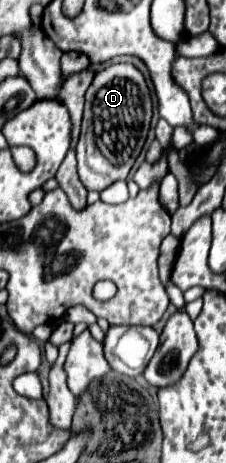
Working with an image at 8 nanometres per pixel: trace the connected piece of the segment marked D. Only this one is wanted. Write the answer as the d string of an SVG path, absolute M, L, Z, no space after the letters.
M116 63L116 65L108 65L106 69L94 75L94 81L86 91L86 105L84 105L84 117L82 117L82 141L78 147L78 151L84 149L84 155L86 155L84 161L86 161L88 173L84 173L84 165L80 165L80 181L88 191L100 193L114 181L128 177L148 137L150 121L152 121L152 97L150 97L148 83L138 67L134 67L132 63Z

